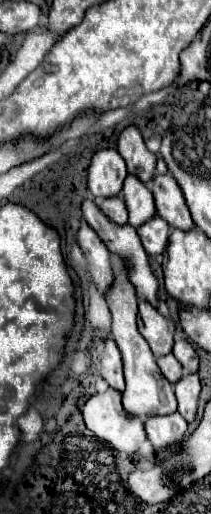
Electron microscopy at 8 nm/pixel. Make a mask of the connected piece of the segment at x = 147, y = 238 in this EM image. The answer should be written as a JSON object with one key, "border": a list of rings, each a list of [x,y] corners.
{"border":[[[153,216],[149,222],[139,226],[137,234],[139,234],[141,242],[143,242],[143,248],[147,250],[147,254],[151,258],[155,258],[155,256],[165,252],[167,238],[169,238],[169,226],[167,226],[167,222],[163,218]]]}

